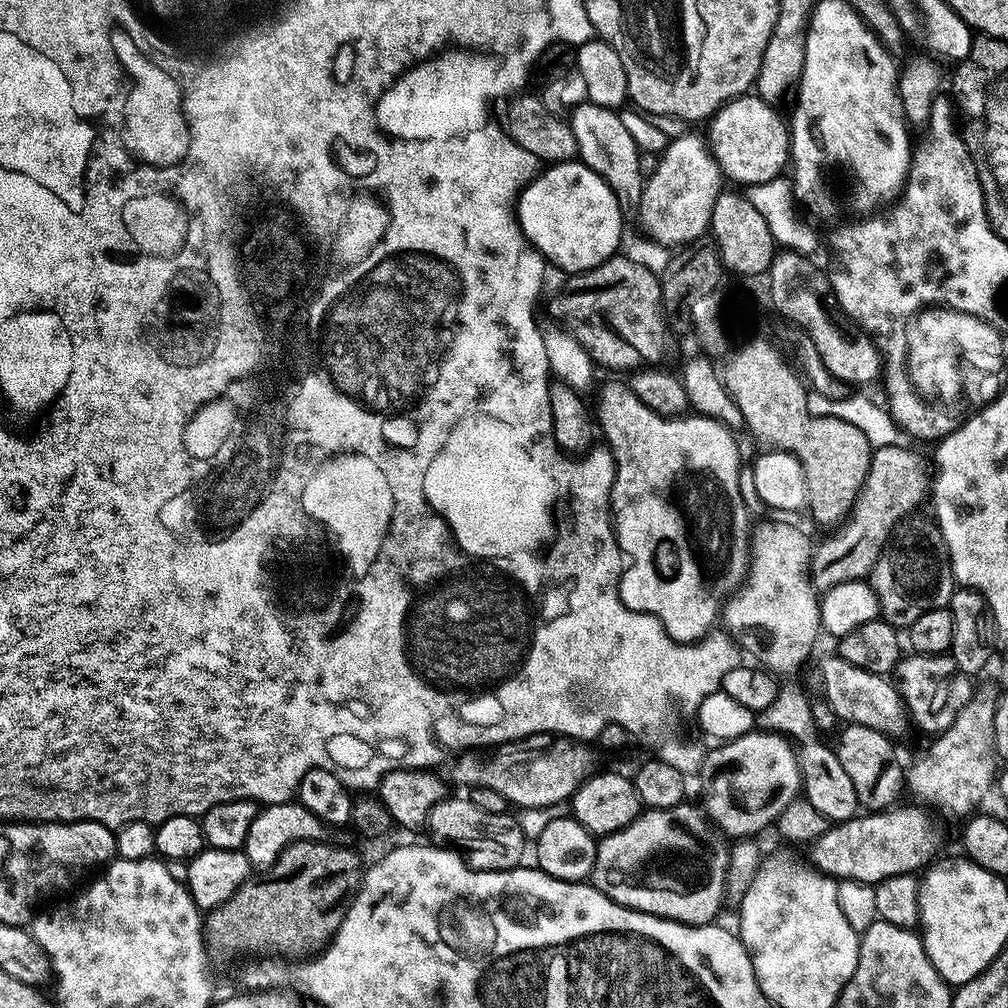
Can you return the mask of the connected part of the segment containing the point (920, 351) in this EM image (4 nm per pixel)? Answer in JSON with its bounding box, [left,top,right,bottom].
[908,306,1005,406]

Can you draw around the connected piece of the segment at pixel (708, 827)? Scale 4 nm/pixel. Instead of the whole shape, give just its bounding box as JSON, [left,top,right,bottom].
[590,802,729,924]

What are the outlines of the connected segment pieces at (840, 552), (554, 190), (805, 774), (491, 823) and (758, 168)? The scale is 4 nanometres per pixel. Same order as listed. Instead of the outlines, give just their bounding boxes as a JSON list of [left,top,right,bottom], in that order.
[[812,444,930,590],[516,162,626,274],[755,678,859,823],[426,798,526,872],[706,94,790,186]]

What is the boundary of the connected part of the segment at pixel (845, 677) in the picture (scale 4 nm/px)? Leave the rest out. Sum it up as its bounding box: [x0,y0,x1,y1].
[822,654,910,738]

